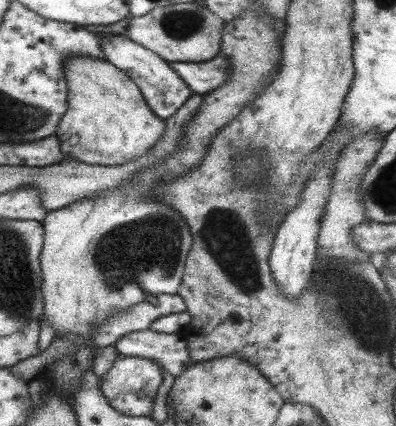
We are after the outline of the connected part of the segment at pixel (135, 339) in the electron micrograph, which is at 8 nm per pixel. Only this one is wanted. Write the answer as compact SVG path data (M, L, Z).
M149 329L126 333L115 341L114 348L121 356L149 359L165 369L174 379L193 367L189 362L186 343L179 333L155 332Z

